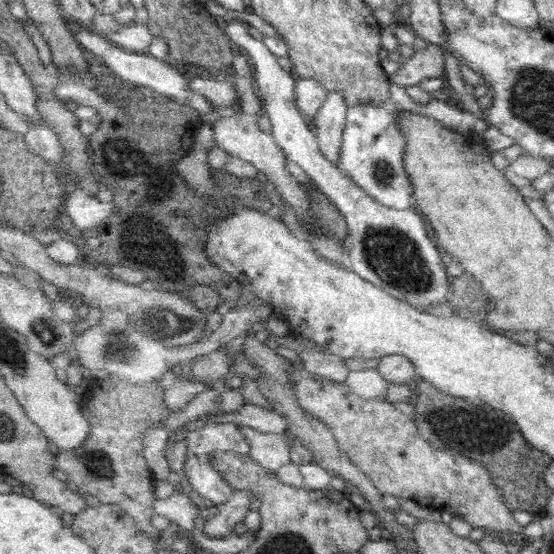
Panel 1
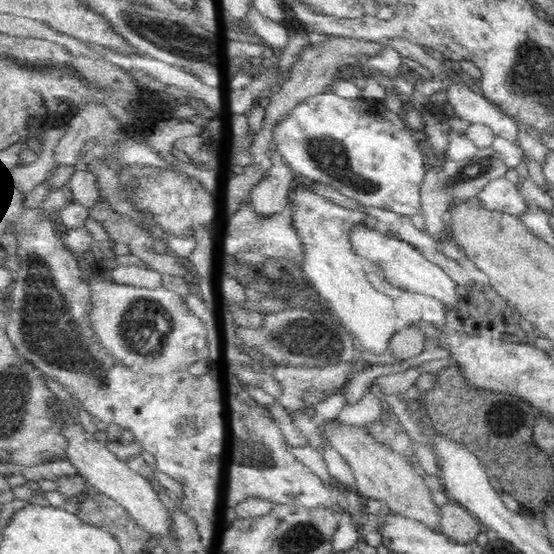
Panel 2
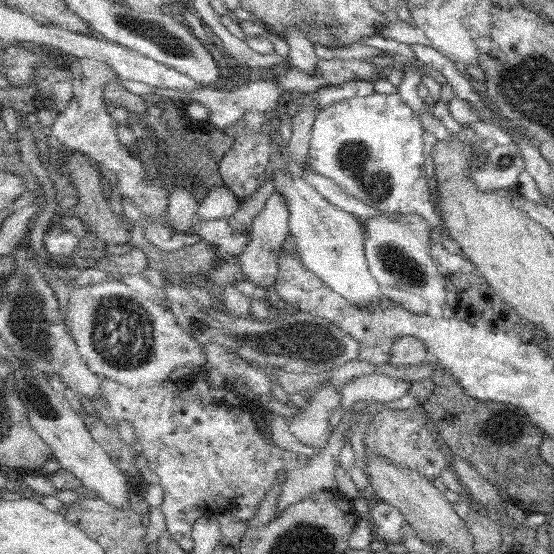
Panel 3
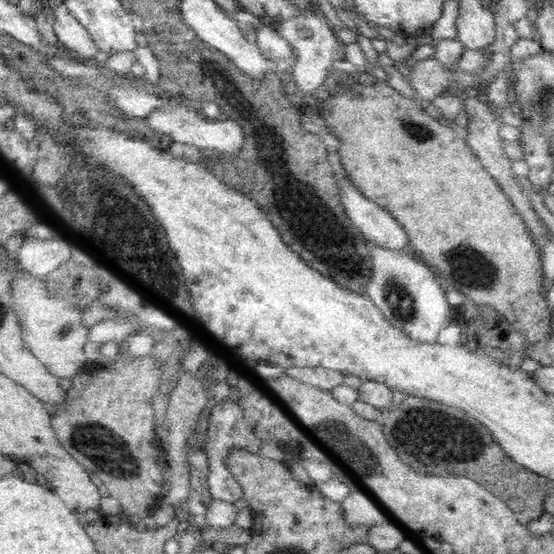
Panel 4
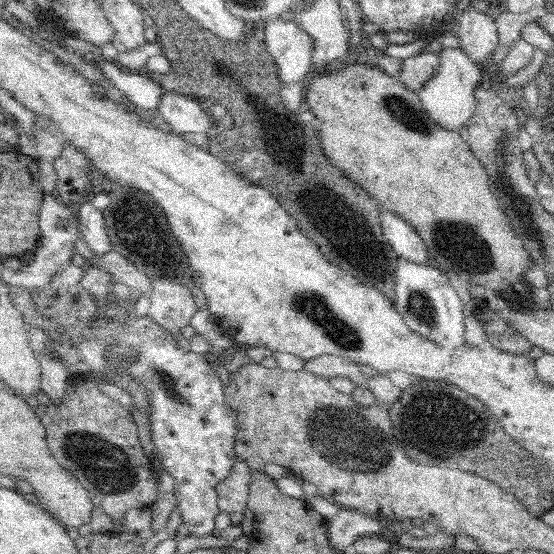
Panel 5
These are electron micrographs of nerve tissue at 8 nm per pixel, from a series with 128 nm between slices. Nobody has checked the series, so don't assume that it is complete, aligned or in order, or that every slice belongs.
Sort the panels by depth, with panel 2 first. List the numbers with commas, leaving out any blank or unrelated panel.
2, 3, 1, 4, 5

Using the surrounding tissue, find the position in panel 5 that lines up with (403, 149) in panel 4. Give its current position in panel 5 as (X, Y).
(410, 142)

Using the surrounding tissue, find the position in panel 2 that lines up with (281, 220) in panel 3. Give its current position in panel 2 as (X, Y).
(267, 219)

